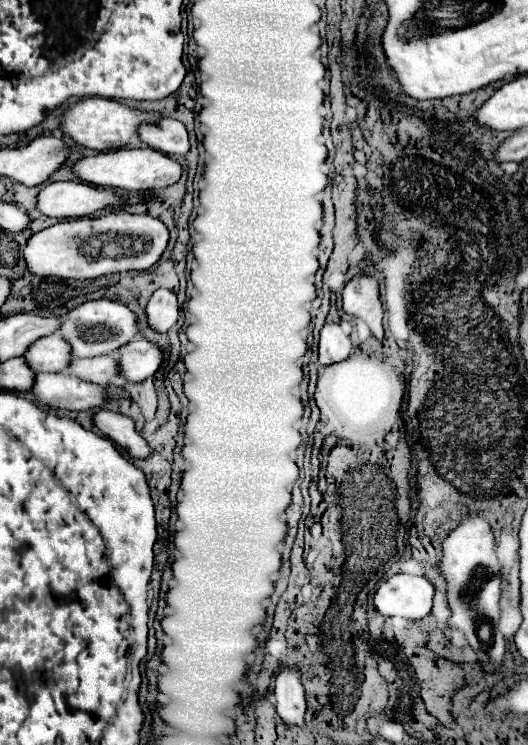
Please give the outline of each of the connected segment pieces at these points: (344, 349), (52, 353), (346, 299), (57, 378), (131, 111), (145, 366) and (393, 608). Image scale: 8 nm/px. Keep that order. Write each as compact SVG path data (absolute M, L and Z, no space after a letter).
M325 324L319 342L319 364L329 366L345 360L351 354L351 340L343 334L339 324Z
M57 334L37 340L25 358L33 364L35 372L65 372L73 360L73 354L71 344Z
M355 276L343 288L343 310L361 318L377 340L383 338L383 306L379 300L379 284L373 276Z
M37 374L37 384L33 386L33 392L37 394L37 398L53 408L53 410L91 410L91 408L101 408L105 402L109 402L109 394L105 388L85 382L77 376L69 376L69 374Z
M85 98L85 100L77 102L73 108L67 108L65 118L61 122L61 130L85 148L107 152L107 150L117 150L117 148L129 144L133 138L137 138L139 126L157 124L159 118L161 118L159 112L135 110L135 108L129 108L129 106L125 106L121 102L115 102L115 100Z
M133 340L125 348L117 350L117 362L121 364L121 376L127 382L143 382L153 376L163 364L163 350L155 342L149 340Z
M395 574L377 586L373 604L383 616L421 620L431 614L435 588L427 578Z

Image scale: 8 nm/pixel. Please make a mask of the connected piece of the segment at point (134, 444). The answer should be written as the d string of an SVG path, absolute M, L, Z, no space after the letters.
M99 410L95 414L95 424L97 428L115 440L123 450L127 450L133 458L149 458L153 454L153 448L143 440L143 436L135 430L135 424L131 418L109 412L109 410Z

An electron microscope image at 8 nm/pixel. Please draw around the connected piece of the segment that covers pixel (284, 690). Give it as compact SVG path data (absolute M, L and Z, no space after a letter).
M281 666L281 670L273 678L273 696L283 722L305 728L305 690L297 668Z

